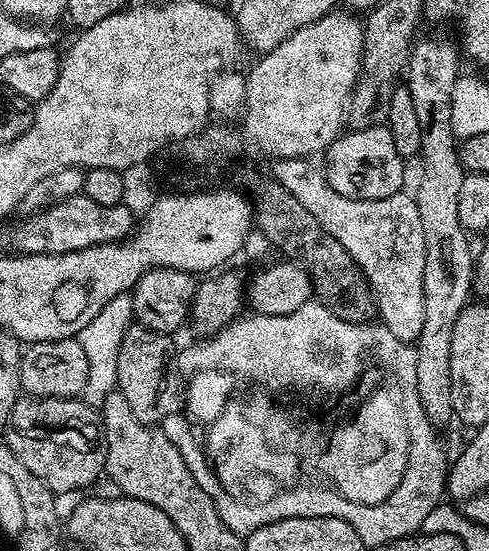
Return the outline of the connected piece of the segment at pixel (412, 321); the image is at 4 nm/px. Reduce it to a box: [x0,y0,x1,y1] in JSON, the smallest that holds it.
[272,157,424,342]

